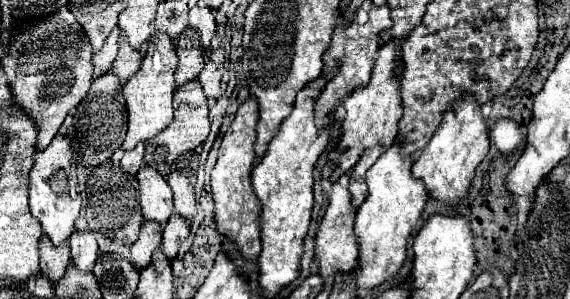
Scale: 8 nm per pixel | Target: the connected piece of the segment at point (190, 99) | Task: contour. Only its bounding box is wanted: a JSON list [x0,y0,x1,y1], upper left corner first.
[145,80,210,178]

